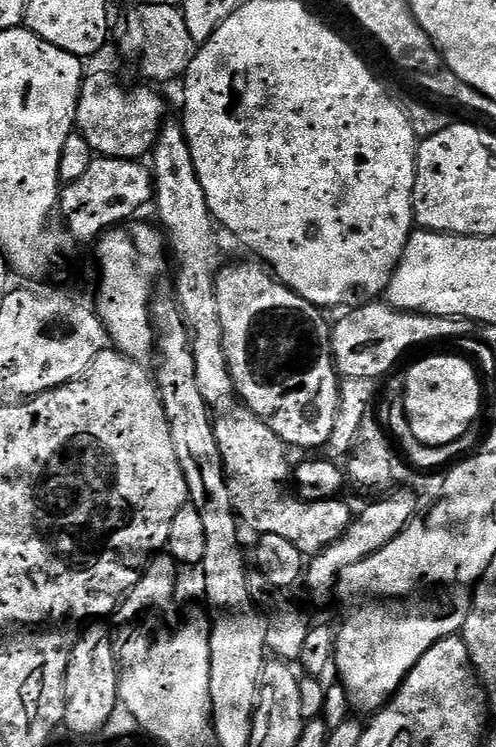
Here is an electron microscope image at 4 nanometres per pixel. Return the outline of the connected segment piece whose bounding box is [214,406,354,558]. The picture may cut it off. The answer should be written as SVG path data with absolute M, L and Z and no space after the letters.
M237 406L221 420L219 417L214 427L232 504L245 529L253 528L260 536L279 534L294 542L305 557L311 558L328 544L333 544L352 525L354 508L352 512L344 498L307 502L300 499L290 487L290 464L288 468L284 441L247 408Z

